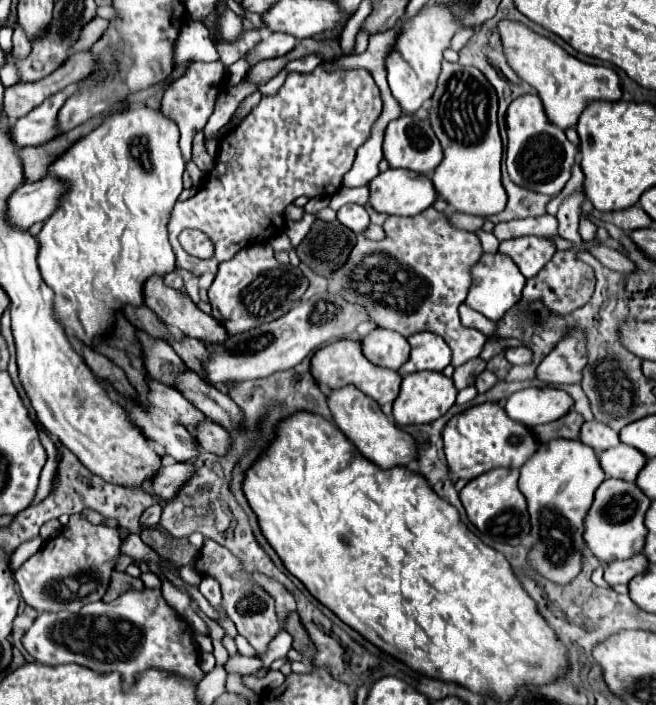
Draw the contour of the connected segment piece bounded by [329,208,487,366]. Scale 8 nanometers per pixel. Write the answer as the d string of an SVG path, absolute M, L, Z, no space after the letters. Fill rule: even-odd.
M427 208L411 218L389 216L381 242L371 242L365 236L357 238L347 264L331 274L329 292L369 306L371 320L377 326L395 330L405 338L421 330L443 336L453 352L453 364L459 366L477 358L487 340L481 332L465 328L457 312L471 286L469 270L481 254L479 238L473 232L455 228L447 212Z

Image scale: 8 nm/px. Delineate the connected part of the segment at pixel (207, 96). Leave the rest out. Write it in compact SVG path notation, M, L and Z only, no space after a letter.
M191 62L189 70L165 90L165 96L163 96L163 102L161 102L161 112L163 112L163 116L171 118L179 128L179 134L181 134L179 148L181 148L181 154L183 154L185 162L191 160L191 140L193 140L193 136L199 130L203 130L209 116L213 114L215 100L217 100L219 92L223 90L225 74L227 72L225 72L225 66L221 62L211 62L211 64Z

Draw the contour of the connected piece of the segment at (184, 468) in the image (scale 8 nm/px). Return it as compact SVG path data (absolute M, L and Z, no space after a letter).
M183 462L183 464L173 464L173 466L163 466L159 470L159 474L151 480L149 492L155 496L161 496L165 500L171 500L175 496L175 492L179 492L179 488L183 488L183 484L191 478L191 464Z

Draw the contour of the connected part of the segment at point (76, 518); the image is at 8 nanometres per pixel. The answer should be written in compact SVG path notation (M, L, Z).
M73 514L65 528L69 528L69 536L61 532L47 540L45 546L15 572L25 604L33 606L37 612L79 612L85 604L101 600L121 556L119 528L95 526L79 514Z

